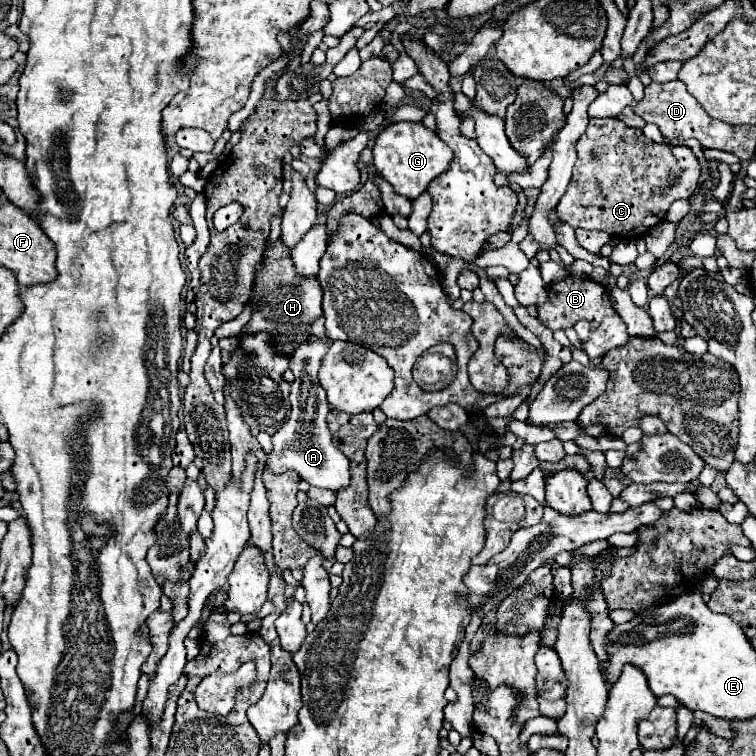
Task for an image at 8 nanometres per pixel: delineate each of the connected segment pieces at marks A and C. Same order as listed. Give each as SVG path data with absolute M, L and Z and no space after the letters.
M311 338L307 344L299 346L295 350L293 358L289 360L289 368L295 374L295 382L291 384L289 395L291 411L281 430L271 436L273 448L267 454L265 468L275 472L275 474L295 470L311 486L339 492L339 488L347 488L349 478L351 478L349 460L331 442L331 432L329 432L327 422L325 422L325 416L329 414L329 404L327 404L325 390L323 390L323 386L319 384L319 378L317 378L321 358L329 350L329 344L331 344L331 340L321 342L317 338Z
M591 118L587 132L577 140L577 162L567 192L561 196L555 212L561 222L583 230L603 230L621 240L643 238L649 228L659 224L673 200L691 198L699 186L701 166L685 146L667 146L649 140L639 128L625 126L619 118Z

